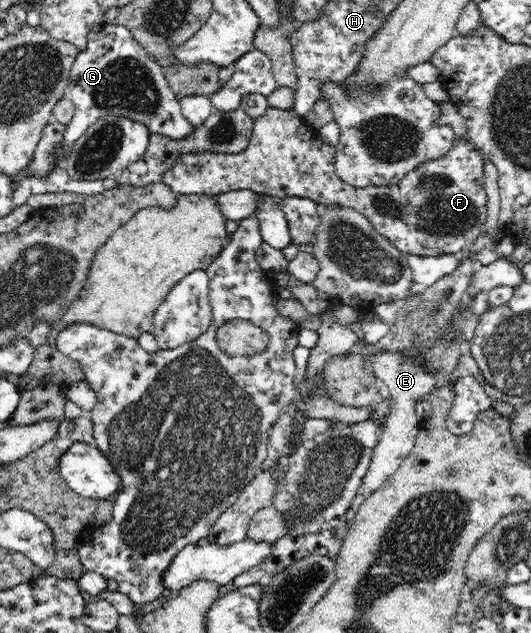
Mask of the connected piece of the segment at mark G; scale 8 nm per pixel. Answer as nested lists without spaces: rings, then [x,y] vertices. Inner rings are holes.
[[[105,21],[93,27],[87,35],[87,49],[79,52],[72,65],[64,95],[74,104],[74,115],[63,133],[63,150],[56,153],[56,156],[64,154],[64,159],[70,155],[72,143],[104,115],[130,116],[136,123],[144,124],[151,134],[162,134],[176,141],[194,135],[194,126],[183,116],[181,103],[167,82],[165,68],[124,26]]]

